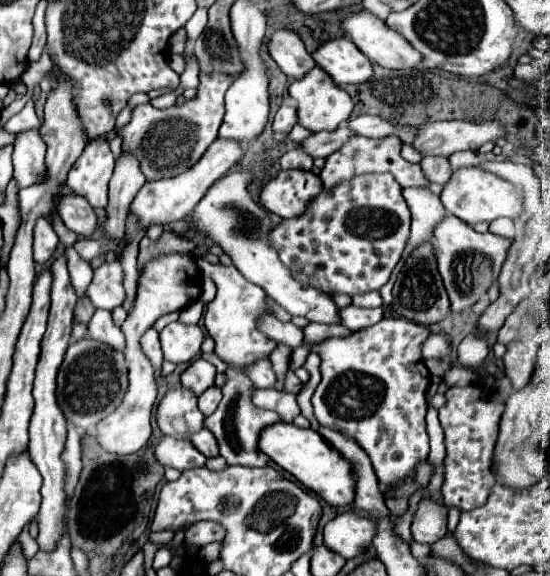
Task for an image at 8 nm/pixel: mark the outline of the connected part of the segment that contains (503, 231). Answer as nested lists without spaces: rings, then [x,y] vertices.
[[[497,219],[497,221],[491,221],[491,223],[489,223],[489,233],[499,235],[499,237],[507,237],[507,239],[513,239],[513,237],[515,237],[513,221],[509,221],[509,219]]]

